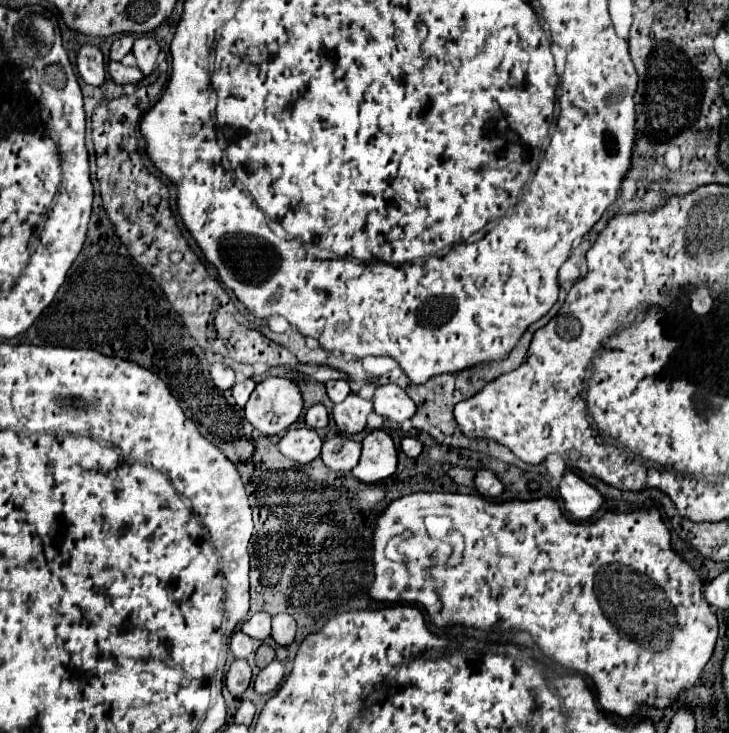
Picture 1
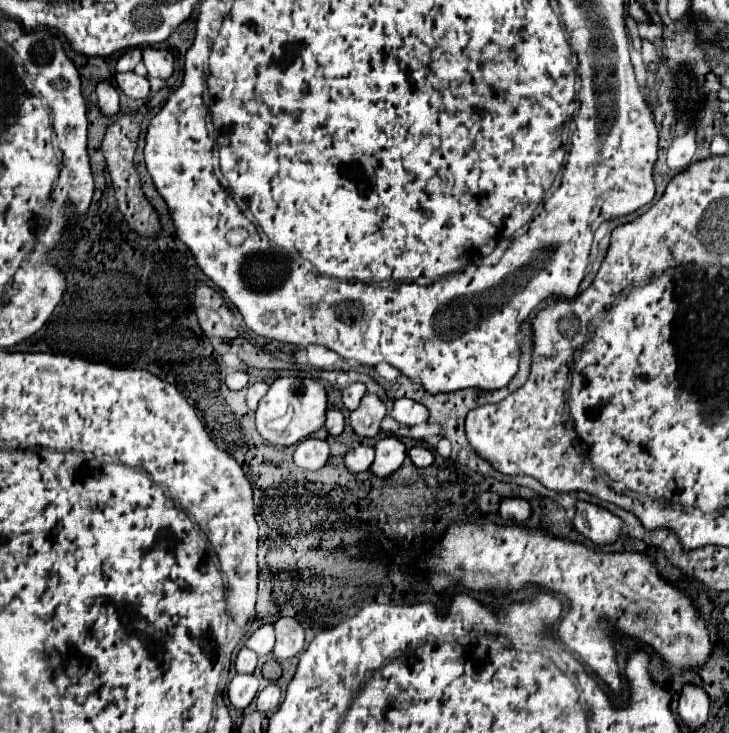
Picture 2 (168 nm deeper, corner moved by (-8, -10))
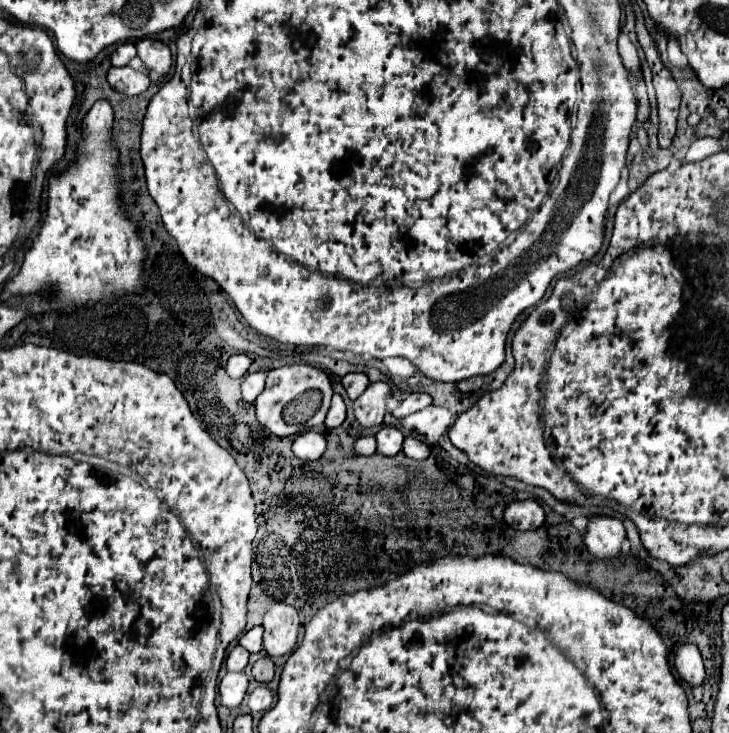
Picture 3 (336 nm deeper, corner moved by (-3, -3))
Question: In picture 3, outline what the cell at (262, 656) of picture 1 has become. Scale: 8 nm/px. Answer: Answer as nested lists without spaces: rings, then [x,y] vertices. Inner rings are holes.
[[[269,656],[265,658],[259,658],[255,664],[253,664],[253,676],[255,680],[259,680],[261,684],[267,684],[273,680],[273,674],[275,674],[275,664]]]

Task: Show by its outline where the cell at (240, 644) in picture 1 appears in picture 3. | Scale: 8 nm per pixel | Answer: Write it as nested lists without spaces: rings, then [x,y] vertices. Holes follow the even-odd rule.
[[[235,646],[231,652],[229,652],[229,656],[227,656],[227,670],[235,670],[235,672],[241,672],[245,666],[247,666],[247,662],[249,662],[249,652],[243,648],[243,646]]]

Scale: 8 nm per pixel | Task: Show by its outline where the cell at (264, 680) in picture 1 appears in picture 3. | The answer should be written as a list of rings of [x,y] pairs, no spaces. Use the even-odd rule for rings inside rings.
[[[261,684],[261,686],[257,686],[257,688],[251,692],[247,704],[249,704],[251,712],[263,712],[263,710],[267,710],[267,708],[271,706],[271,702],[273,702],[271,690],[269,690],[265,684]]]

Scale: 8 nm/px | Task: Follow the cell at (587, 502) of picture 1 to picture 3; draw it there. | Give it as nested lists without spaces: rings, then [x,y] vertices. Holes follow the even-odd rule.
[[[589,516],[589,524],[587,530],[583,534],[583,542],[587,546],[587,550],[597,556],[597,558],[611,558],[617,556],[621,552],[621,542],[625,540],[625,526],[621,520],[613,518],[613,516]]]

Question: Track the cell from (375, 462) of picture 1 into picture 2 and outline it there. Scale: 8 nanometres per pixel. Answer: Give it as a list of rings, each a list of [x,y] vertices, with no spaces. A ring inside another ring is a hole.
[[[384,437],[376,443],[376,459],[372,463],[372,473],[380,477],[392,475],[406,457],[406,445],[398,437]]]

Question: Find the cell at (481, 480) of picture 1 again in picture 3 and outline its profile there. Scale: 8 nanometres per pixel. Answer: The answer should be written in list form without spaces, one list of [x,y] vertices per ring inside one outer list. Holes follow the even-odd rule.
[[[535,500],[511,502],[507,504],[503,516],[505,516],[505,522],[515,530],[533,530],[533,528],[539,528],[545,520],[543,508]]]

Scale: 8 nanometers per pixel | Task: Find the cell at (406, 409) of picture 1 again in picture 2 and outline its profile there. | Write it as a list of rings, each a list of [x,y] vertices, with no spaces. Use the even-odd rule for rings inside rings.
[[[396,399],[394,401],[394,409],[392,409],[392,417],[402,423],[402,425],[418,425],[418,423],[424,423],[428,421],[428,409],[422,405],[422,403],[416,403],[412,399]]]

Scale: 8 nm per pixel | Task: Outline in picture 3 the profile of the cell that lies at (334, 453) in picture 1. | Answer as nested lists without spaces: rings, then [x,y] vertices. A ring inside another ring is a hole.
[[[365,436],[365,438],[359,438],[355,440],[355,454],[361,454],[361,456],[371,456],[375,454],[375,438],[373,436]]]

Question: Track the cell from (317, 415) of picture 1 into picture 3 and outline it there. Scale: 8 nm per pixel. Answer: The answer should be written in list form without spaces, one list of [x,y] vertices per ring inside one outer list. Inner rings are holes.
[[[333,394],[331,398],[331,406],[327,410],[327,416],[325,416],[325,426],[327,428],[337,428],[341,426],[345,420],[345,404],[343,404],[343,398],[339,394]]]

